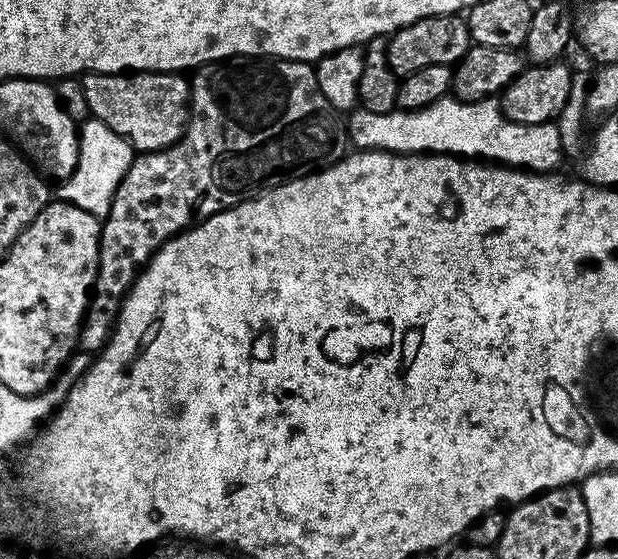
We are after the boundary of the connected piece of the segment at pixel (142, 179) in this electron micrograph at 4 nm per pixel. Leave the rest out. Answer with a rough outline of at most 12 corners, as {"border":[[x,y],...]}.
{"border":[[311,63],[195,69],[103,217],[78,348],[168,239],[349,151]]}

